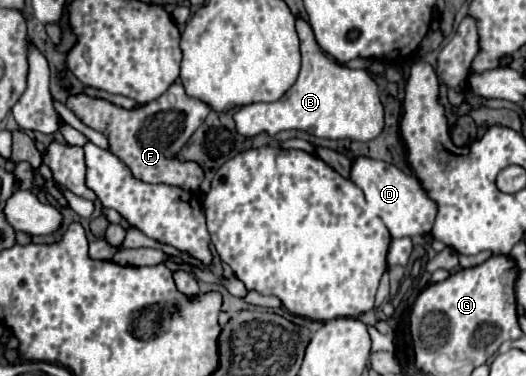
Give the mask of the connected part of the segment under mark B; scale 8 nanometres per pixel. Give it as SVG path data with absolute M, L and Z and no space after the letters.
M297 18L297 34L301 40L303 56L297 82L277 102L247 104L239 108L233 114L237 132L247 138L253 138L261 132L275 136L283 130L303 130L317 138L329 140L349 138L357 142L367 142L377 138L385 126L385 120L375 80L365 70L351 70L329 60L327 54L319 48L311 26L301 18Z

